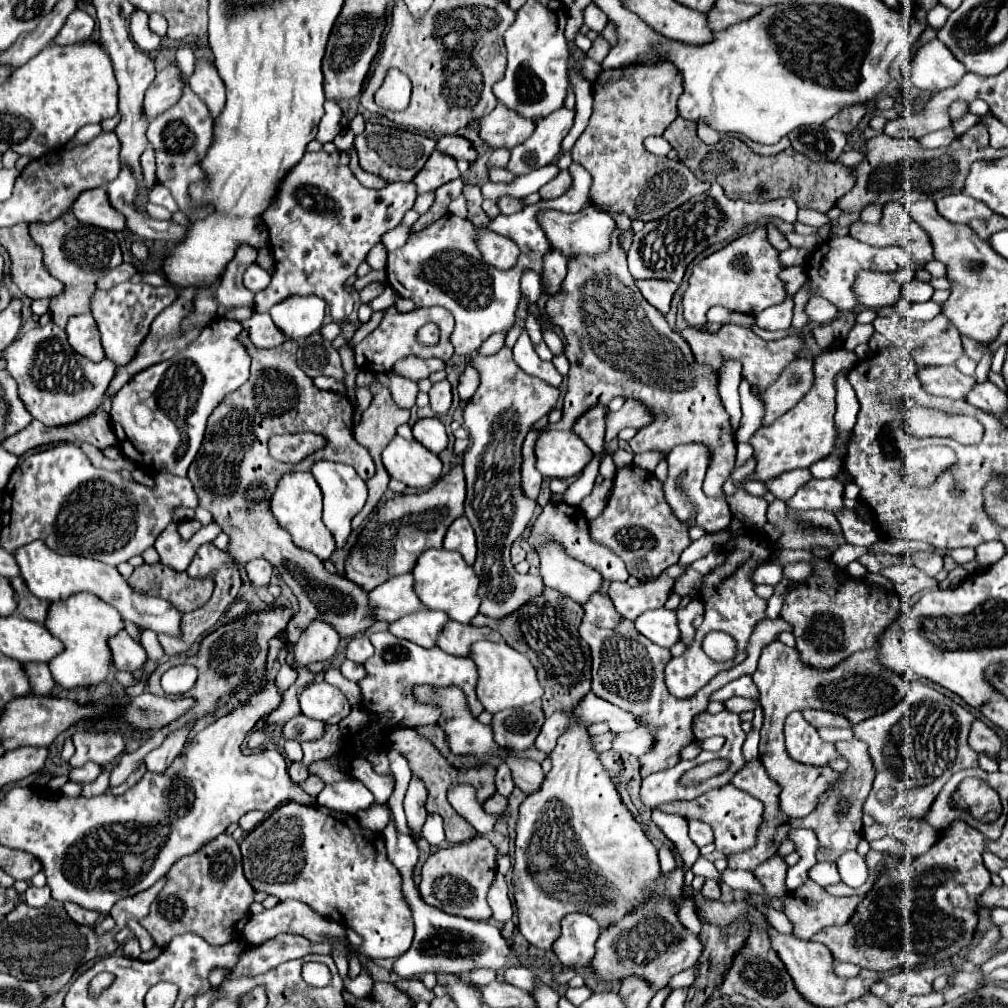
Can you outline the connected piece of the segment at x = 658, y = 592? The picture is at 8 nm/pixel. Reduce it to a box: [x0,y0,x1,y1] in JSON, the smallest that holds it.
[608,564,687,620]

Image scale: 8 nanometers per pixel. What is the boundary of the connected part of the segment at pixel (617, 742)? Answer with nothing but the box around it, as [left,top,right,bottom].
[612,726,654,756]

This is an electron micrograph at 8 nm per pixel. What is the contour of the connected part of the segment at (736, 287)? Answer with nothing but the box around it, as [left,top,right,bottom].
[682,224,786,326]

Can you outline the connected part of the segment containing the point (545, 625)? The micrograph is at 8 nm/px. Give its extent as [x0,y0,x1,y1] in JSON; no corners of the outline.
[494,588,590,714]

